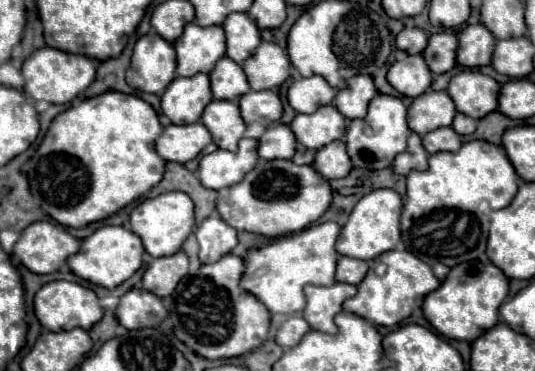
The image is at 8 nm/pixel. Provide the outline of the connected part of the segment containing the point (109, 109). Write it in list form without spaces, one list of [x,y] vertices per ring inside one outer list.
[[[106,91],[98,97],[82,101],[78,107],[62,111],[54,117],[46,137],[42,139],[28,165],[28,181],[34,201],[64,227],[78,229],[94,221],[102,221],[108,215],[114,215],[162,181],[166,163],[154,149],[156,137],[160,133],[162,125],[152,105],[136,95],[126,95],[120,91]]]

